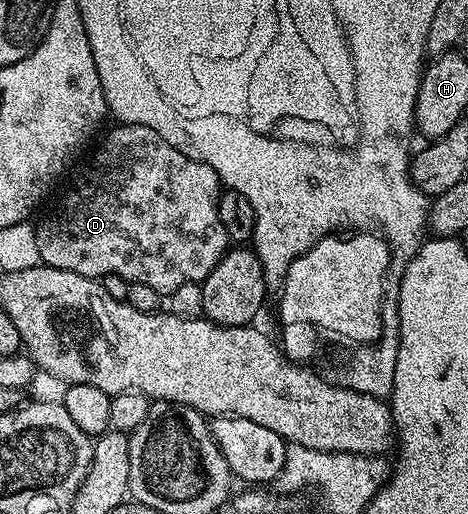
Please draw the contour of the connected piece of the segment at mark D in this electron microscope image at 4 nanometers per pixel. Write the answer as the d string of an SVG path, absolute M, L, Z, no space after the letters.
M119 123L96 145L95 152L91 155L91 163L85 164L80 169L75 184L60 197L59 204L43 220L34 224L38 252L42 262L53 269L65 269L69 273L81 273L81 277L89 277L94 280L98 280L104 275L116 275L128 285L133 283L150 285L153 289L157 289L159 295L166 297L173 293L173 289L181 289L181 285L186 283L202 284L203 279L209 277L209 273L213 273L213 269L227 254L229 240L225 225L219 216L220 196L219 178L217 173L213 173L213 169L209 165L185 157L185 153L173 149L173 145L169 145L169 141L165 141L165 137L161 137L161 133L153 133L153 129L145 129L145 125Z

